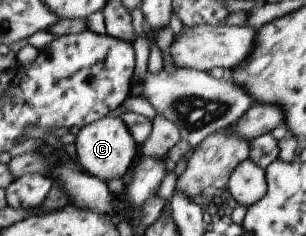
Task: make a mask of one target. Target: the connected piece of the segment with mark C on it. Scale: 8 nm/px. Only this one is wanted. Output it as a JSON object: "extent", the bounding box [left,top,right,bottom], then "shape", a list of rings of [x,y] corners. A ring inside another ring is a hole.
{"extent":[69,116,138,183],"shape":[[[118,116],[98,118],[82,126],[77,134],[69,139],[75,145],[76,159],[80,169],[104,183],[116,177],[124,179],[138,156],[138,145]]]}

